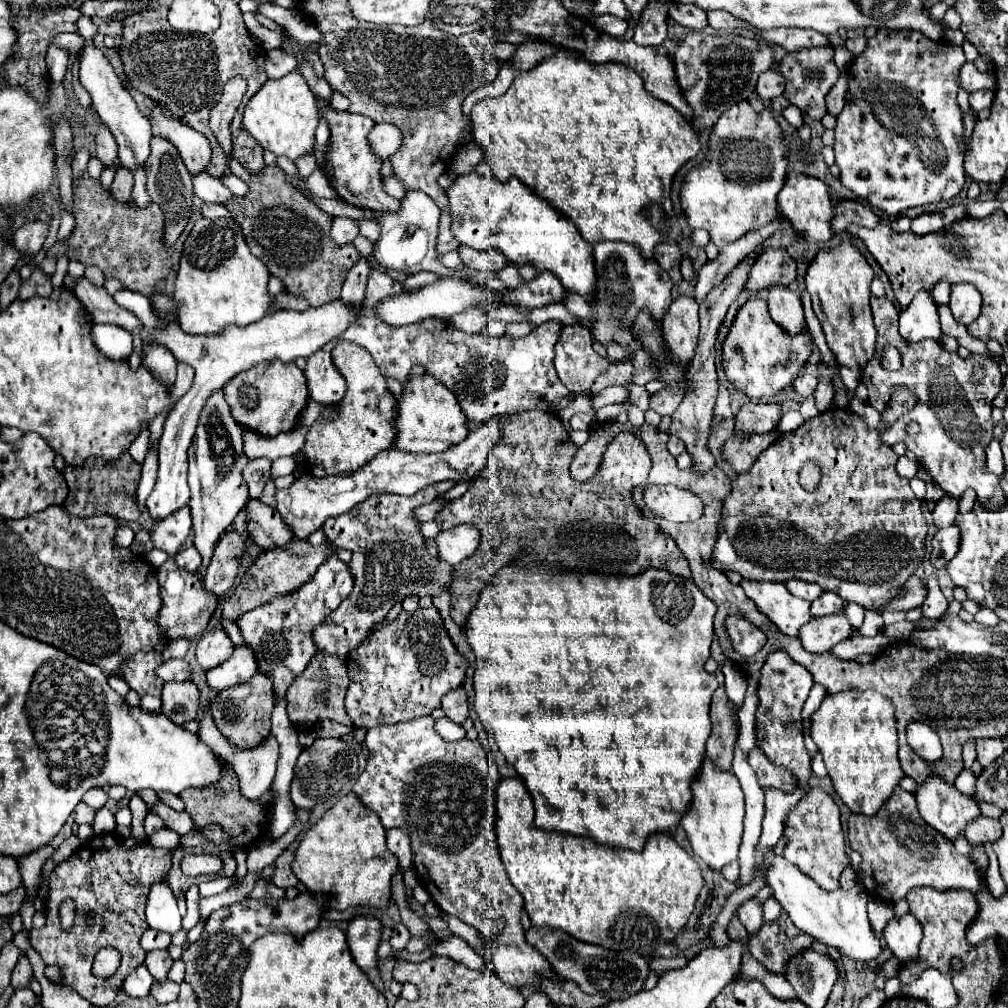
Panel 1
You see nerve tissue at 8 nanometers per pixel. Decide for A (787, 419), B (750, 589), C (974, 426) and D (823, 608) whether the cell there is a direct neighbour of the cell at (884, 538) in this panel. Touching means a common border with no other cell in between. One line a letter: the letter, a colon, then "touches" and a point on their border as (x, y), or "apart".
A: touches (792, 430)
B: touches (764, 580)
C: touches (897, 417)
D: touches (837, 594)

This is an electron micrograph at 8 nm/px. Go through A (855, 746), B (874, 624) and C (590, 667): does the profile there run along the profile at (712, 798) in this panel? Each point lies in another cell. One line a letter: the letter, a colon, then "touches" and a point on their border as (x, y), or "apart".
A: apart
B: apart
C: touches (692, 791)

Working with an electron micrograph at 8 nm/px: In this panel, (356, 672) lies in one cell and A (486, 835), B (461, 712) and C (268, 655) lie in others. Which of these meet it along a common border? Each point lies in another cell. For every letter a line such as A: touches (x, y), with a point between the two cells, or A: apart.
A: touches (399, 722)
B: touches (448, 692)
C: apart

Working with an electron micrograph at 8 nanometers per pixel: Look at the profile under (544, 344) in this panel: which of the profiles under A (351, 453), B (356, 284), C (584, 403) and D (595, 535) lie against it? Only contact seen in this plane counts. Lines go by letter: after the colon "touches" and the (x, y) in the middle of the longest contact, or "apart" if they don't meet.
A: touches (369, 354)
B: touches (365, 288)
C: touches (566, 406)
D: touches (531, 409)

